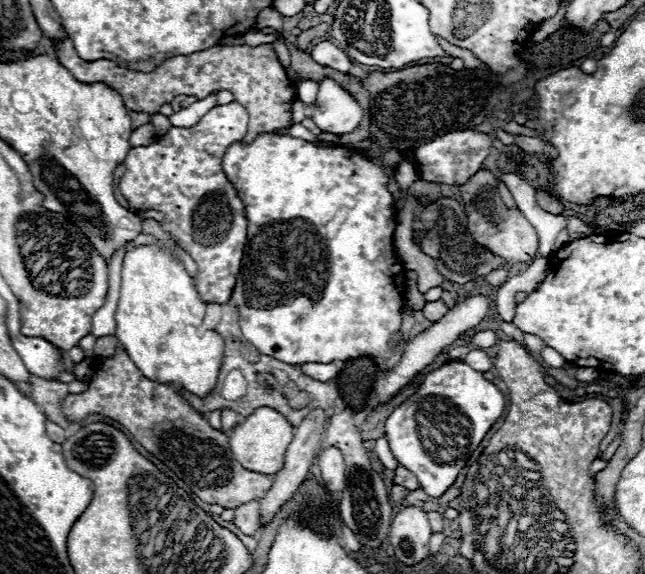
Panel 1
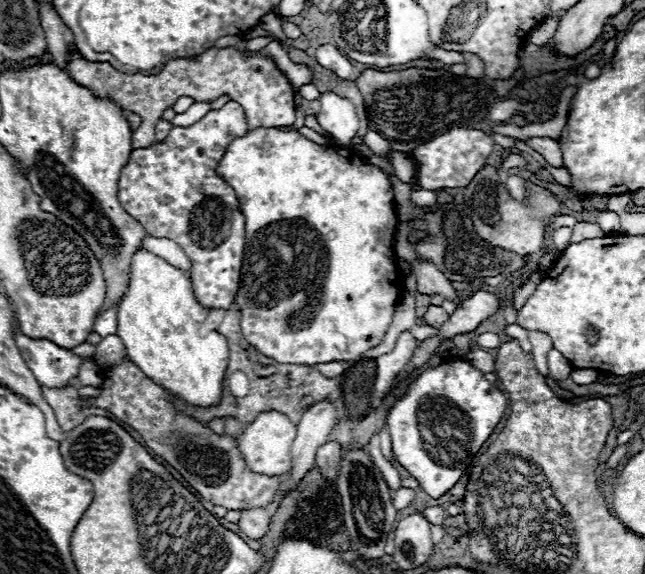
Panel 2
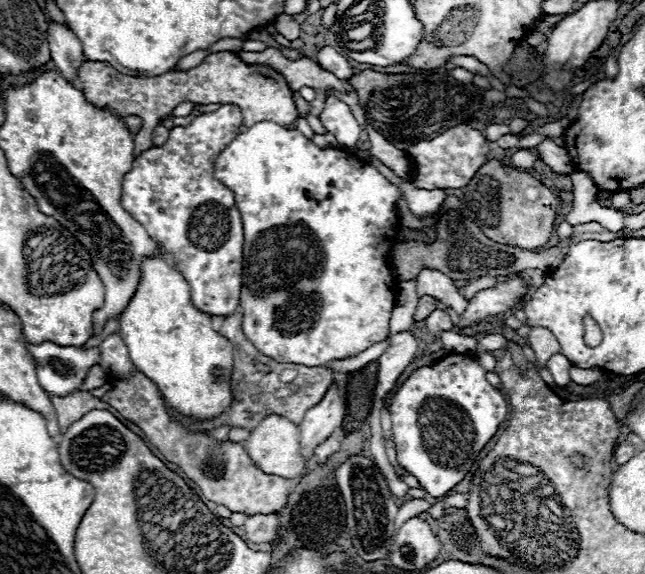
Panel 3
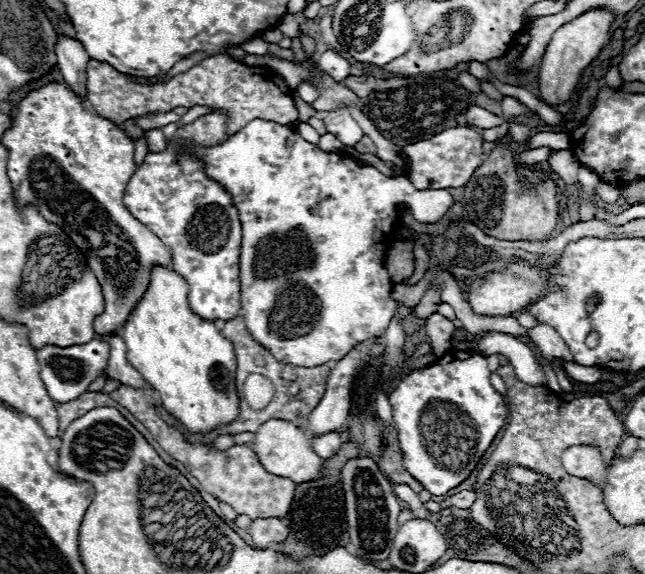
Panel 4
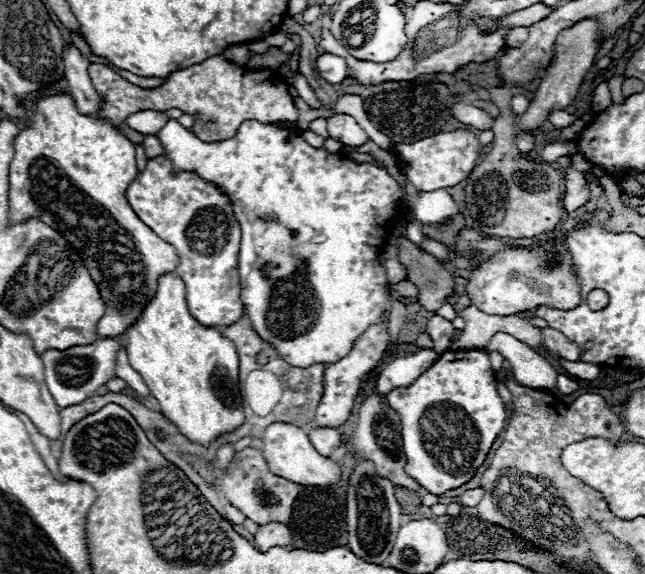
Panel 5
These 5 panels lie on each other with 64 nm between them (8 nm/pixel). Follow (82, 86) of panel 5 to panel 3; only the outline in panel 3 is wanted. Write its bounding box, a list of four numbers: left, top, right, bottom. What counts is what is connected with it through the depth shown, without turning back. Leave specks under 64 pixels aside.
[48,22,86,84]

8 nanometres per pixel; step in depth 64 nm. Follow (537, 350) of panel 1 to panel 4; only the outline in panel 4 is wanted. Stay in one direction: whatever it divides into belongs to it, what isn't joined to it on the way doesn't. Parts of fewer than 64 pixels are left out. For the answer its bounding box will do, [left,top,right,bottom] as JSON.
[530,324,574,362]

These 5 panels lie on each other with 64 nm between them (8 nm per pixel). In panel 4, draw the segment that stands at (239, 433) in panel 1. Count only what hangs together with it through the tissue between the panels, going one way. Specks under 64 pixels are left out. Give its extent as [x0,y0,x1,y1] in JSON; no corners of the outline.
[252,418,326,484]

